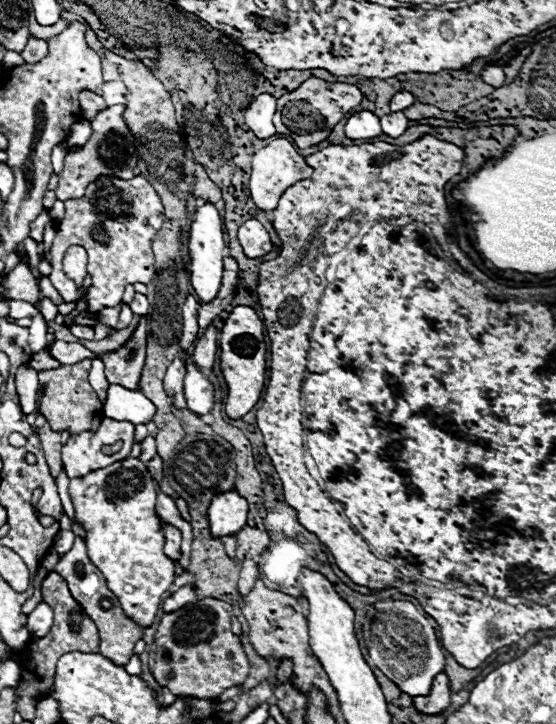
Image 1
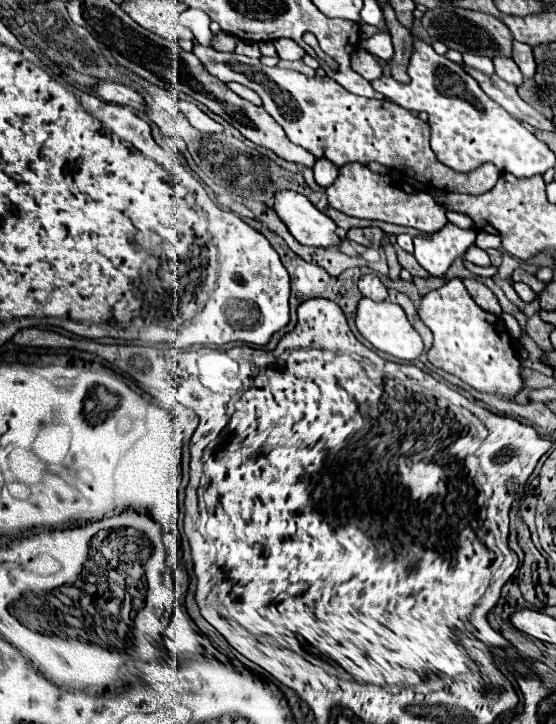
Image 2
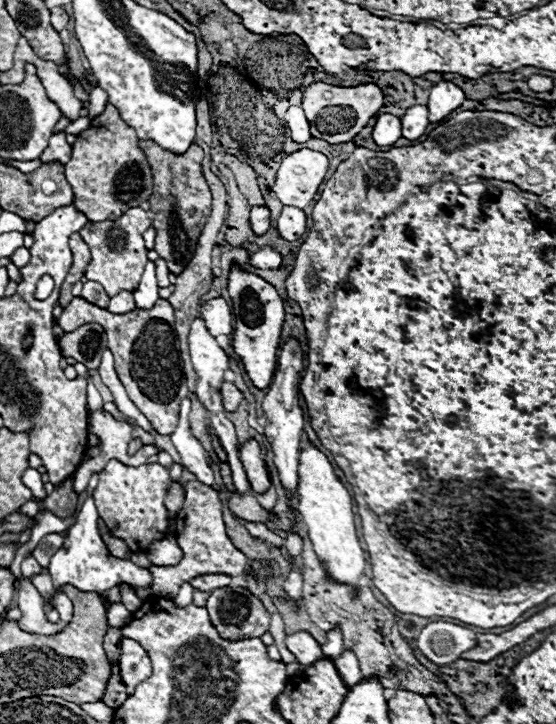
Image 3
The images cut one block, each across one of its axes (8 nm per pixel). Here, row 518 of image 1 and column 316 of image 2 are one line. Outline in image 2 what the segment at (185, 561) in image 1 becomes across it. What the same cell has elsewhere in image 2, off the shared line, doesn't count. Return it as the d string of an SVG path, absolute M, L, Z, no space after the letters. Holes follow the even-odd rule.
M320 158L320 160L314 164L312 170L314 170L314 180L316 180L316 184L318 184L320 188L330 186L330 184L336 180L336 174L338 174L338 168L336 168L332 162L324 160L324 158Z

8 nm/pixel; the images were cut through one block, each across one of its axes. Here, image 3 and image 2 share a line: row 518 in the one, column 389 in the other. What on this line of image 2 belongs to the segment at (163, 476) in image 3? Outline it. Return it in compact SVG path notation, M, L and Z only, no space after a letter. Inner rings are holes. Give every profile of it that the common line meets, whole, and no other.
M194 44L192 52L200 58L206 70L222 82L240 82L258 92L264 102L264 110L284 128L294 144L312 152L316 158L330 160L338 168L350 162L380 162L386 168L400 170L428 188L474 196L492 190L500 178L500 170L492 164L484 164L472 174L456 174L454 170L448 170L448 166L440 164L432 154L430 126L398 104L350 94L328 76L308 78L294 70L278 66L268 68L260 60L240 56L236 52L216 52L214 48L202 44Z

